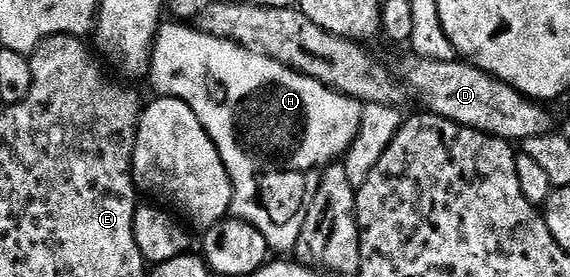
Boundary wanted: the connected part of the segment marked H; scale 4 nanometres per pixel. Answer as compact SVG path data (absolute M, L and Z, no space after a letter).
M165 22L158 28L157 39L153 42L153 55L149 61L147 80L153 83L153 88L157 91L154 93L158 97L173 96L176 100L181 100L187 106L191 106L195 118L199 118L203 130L207 130L211 142L219 150L219 154L223 158L223 166L233 183L232 215L238 220L246 220L248 224L255 226L255 230L259 230L263 234L263 238L267 238L270 249L274 253L281 252L277 254L289 254L296 249L299 234L303 230L305 209L309 207L309 198L313 195L314 188L317 187L319 174L324 172L330 164L340 161L342 159L341 155L350 147L346 158L343 158L344 170L347 171L347 178L350 179L351 186L355 189L361 188L363 182L366 181L367 174L374 169L375 163L379 162L379 158L386 152L386 148L392 142L394 134L398 132L405 120L404 115L401 116L399 112L401 110L394 105L368 104L363 106L361 101L353 100L351 97L343 95L342 92L329 88L323 82L315 82L315 78L304 76L302 72L297 72L294 68L288 68L283 62L275 62L263 54L247 50L230 40L215 38L211 34L202 32L185 22Z

